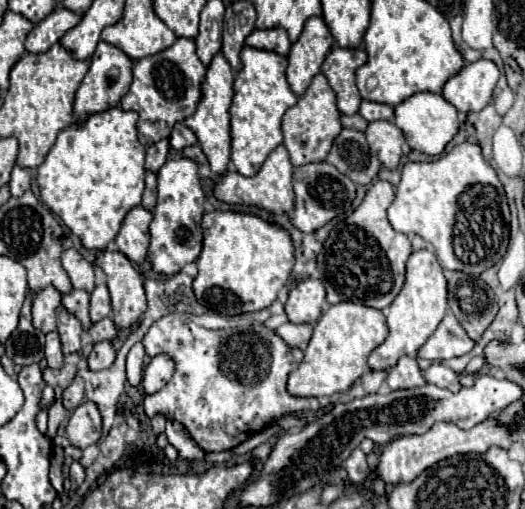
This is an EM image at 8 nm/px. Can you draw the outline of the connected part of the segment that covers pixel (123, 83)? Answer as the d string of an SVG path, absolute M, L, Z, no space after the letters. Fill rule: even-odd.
M100 41L92 59L90 59L90 69L76 93L76 101L74 101L76 117L84 119L90 113L104 111L106 107L116 107L120 103L122 95L128 91L130 83L132 83L132 59L118 47Z

